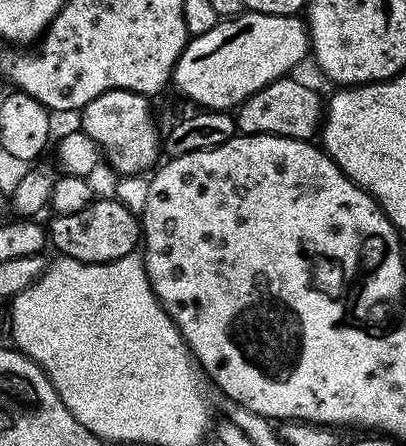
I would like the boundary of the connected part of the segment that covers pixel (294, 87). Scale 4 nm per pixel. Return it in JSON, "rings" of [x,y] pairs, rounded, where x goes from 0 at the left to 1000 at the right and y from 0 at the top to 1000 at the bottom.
{"rings":[[[727,170],[687,175],[606,220],[576,249],[579,280],[591,303],[680,300],[695,309],[744,309],[766,314],[788,298],[791,276],[800,262],[800,229],[776,202],[764,202]]]}

